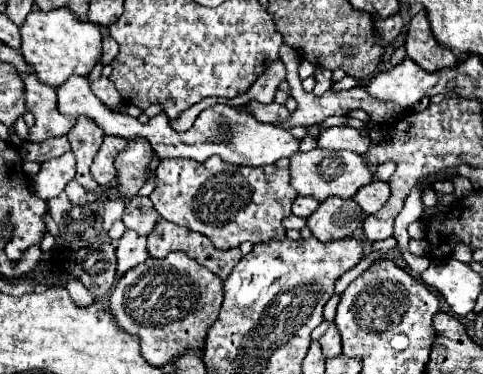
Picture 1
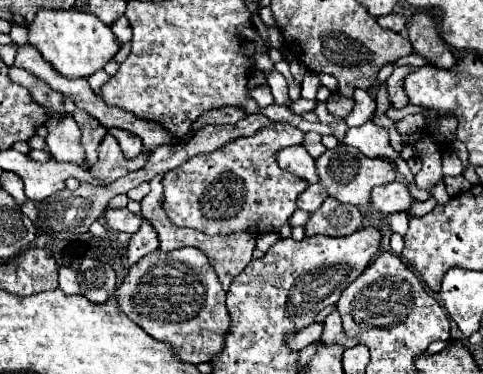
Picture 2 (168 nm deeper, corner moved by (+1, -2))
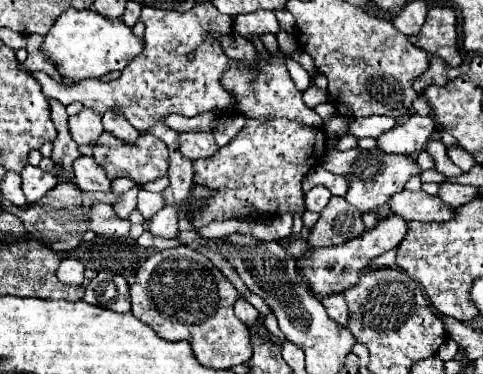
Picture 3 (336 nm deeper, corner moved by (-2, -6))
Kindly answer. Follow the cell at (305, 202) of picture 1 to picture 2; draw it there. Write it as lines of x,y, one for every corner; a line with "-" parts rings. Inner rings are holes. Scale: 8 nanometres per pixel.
310,184
298,198
298,208
300,210
306,210
306,212
314,212
318,206
322,206
322,202
328,198
326,190
320,186
320,184

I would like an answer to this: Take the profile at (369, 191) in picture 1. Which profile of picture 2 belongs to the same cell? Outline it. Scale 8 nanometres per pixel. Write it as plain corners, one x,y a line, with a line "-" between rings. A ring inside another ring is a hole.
390,182
374,188
370,194
370,204
380,214
394,214
394,212
406,212
414,198
410,196
410,190
402,182

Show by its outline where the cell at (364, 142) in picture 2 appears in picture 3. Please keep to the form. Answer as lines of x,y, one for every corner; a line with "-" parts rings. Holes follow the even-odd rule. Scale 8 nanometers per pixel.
413,114
407,122
381,134
377,140
379,140
379,148
385,152
417,156
421,150
425,150
427,142
435,134
437,134
437,122
431,116
423,118

